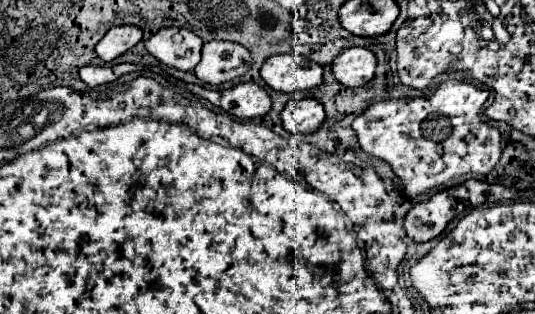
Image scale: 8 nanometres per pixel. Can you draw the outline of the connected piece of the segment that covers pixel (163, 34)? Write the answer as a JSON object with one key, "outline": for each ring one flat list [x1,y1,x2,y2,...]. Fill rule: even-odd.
{"outline":[[162,28,146,42,146,50,170,68,192,72,200,62,202,40,184,28]]}

